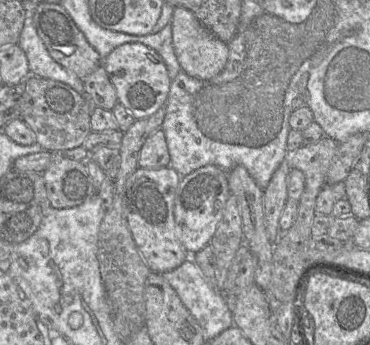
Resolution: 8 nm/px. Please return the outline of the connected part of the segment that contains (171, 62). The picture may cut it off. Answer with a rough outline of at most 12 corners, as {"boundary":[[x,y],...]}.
{"boundary":[[171,23],[134,42],[163,58],[171,80],[182,70],[173,46]]}

